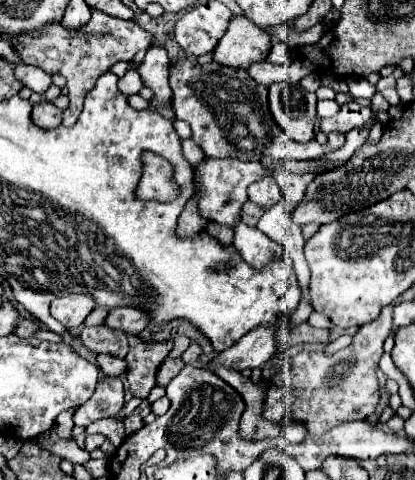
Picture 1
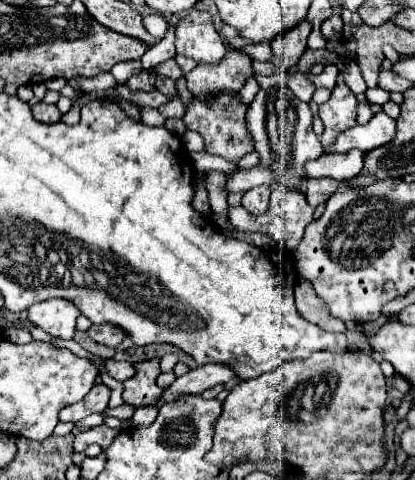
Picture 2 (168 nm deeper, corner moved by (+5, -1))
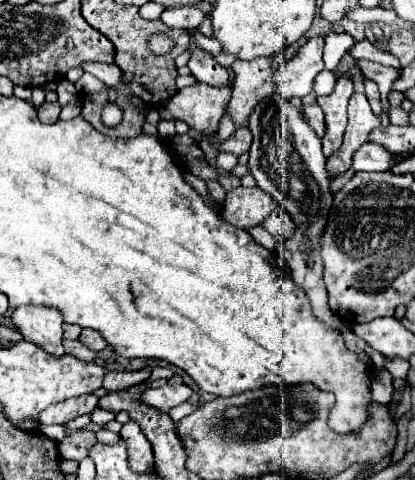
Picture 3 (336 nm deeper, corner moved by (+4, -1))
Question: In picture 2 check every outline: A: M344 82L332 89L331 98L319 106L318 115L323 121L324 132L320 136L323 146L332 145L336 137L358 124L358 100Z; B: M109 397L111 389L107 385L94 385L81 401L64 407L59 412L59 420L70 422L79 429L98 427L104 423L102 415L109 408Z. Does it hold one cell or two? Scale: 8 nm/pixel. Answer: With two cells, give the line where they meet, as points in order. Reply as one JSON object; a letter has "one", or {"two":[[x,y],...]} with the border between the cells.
{"A":"one","B":{"two":[[102,414],[92,412],[73,423]]}}

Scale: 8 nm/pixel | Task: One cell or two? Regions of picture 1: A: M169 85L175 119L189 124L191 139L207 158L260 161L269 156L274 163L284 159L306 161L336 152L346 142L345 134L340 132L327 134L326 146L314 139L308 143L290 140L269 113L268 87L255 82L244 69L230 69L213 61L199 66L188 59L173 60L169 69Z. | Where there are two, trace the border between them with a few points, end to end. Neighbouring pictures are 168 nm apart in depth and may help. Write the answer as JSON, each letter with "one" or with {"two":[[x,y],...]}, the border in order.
{"A":"one"}

